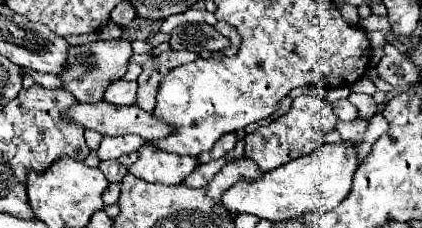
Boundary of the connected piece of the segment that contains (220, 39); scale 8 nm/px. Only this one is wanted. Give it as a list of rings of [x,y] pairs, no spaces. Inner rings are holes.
[[[185,23],[171,31],[171,47],[173,49],[187,49],[187,51],[221,51],[227,49],[231,43],[223,37],[213,25],[205,23]]]

